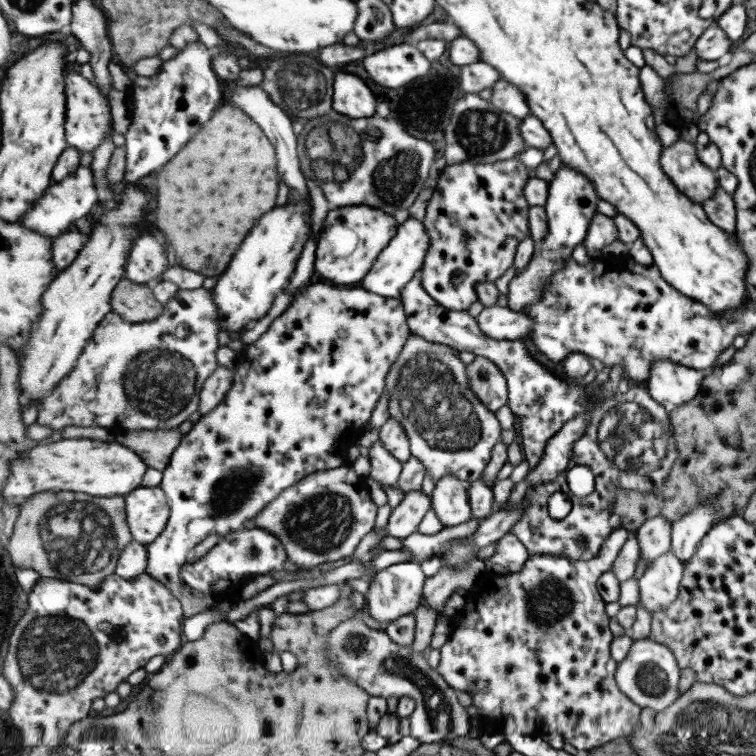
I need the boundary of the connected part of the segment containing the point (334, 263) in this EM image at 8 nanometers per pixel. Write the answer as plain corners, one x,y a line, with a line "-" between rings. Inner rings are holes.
371,205
329,210
323,225
319,233
316,272
320,279
349,285
361,282
370,273
399,231
394,215

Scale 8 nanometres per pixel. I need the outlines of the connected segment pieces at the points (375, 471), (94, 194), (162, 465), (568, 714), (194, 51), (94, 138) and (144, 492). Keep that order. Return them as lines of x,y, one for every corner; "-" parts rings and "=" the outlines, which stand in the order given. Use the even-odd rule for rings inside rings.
381,440
370,446
367,458
371,464
369,476
379,484
393,488
397,486
403,463
385,446
=
81,166
65,180
52,183
48,192
36,202
36,206
27,211
24,225
35,232
56,237
65,233
75,220
87,216
99,201
100,194
96,187
93,169
90,166
=
178,429
132,430
128,434
117,436
116,440
139,453
148,464
163,472
170,465
173,453
183,437
184,434
=
624,527
613,532
613,536
606,540
605,546
601,548
599,556
593,560
569,560
563,556
551,554
531,555
525,562
523,570
506,575
487,575
480,585
473,591
466,594
465,604
453,616
453,634
449,640
440,648
440,661
438,671
443,675
449,686
468,693
473,698
473,704
480,709
483,716
480,719
487,719
495,722
497,730
504,735
511,733
523,733
534,737
545,736
558,732
563,739
575,749
591,750
599,745
607,744
619,737
631,736
641,728
642,706
631,700
621,689
616,681
616,670
618,662
612,657
612,642
615,640
613,632
609,628
609,616
607,616
607,602
597,590
597,580
613,569
613,564
620,556
625,543
632,537
=
201,41
188,44
173,59
166,60
163,72
159,76
135,76
130,87
131,99
134,101
135,116
128,132
125,134
127,148
126,178
124,183
135,183
151,172
163,168
222,106
224,82
213,71
211,50
=
71,66
65,72
65,84
67,84
65,89
68,94
68,120
66,123
68,144
81,153
93,154
112,132
114,118
112,117
111,100
107,99
94,82
83,78
76,66
=
159,486
137,488
125,501
134,540
148,544
163,535
171,517
171,507
163,489

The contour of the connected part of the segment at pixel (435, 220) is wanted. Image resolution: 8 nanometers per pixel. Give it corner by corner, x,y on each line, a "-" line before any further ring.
509,159
493,164
473,164
471,161
447,165
438,179
424,218
432,246
421,270
425,291
445,308
467,311
480,298
477,286
494,283
511,270
521,242
530,235
530,211
525,187
533,177
532,170
520,159

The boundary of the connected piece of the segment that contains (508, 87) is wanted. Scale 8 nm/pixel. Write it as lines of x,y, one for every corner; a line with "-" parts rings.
499,80
492,89
490,100
498,109
522,120
532,114
527,95
521,89
505,82
505,80

